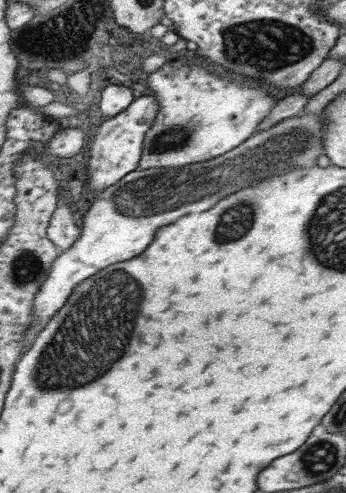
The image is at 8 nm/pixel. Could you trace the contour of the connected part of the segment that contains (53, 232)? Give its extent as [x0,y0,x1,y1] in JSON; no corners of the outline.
[48,197,82,252]

